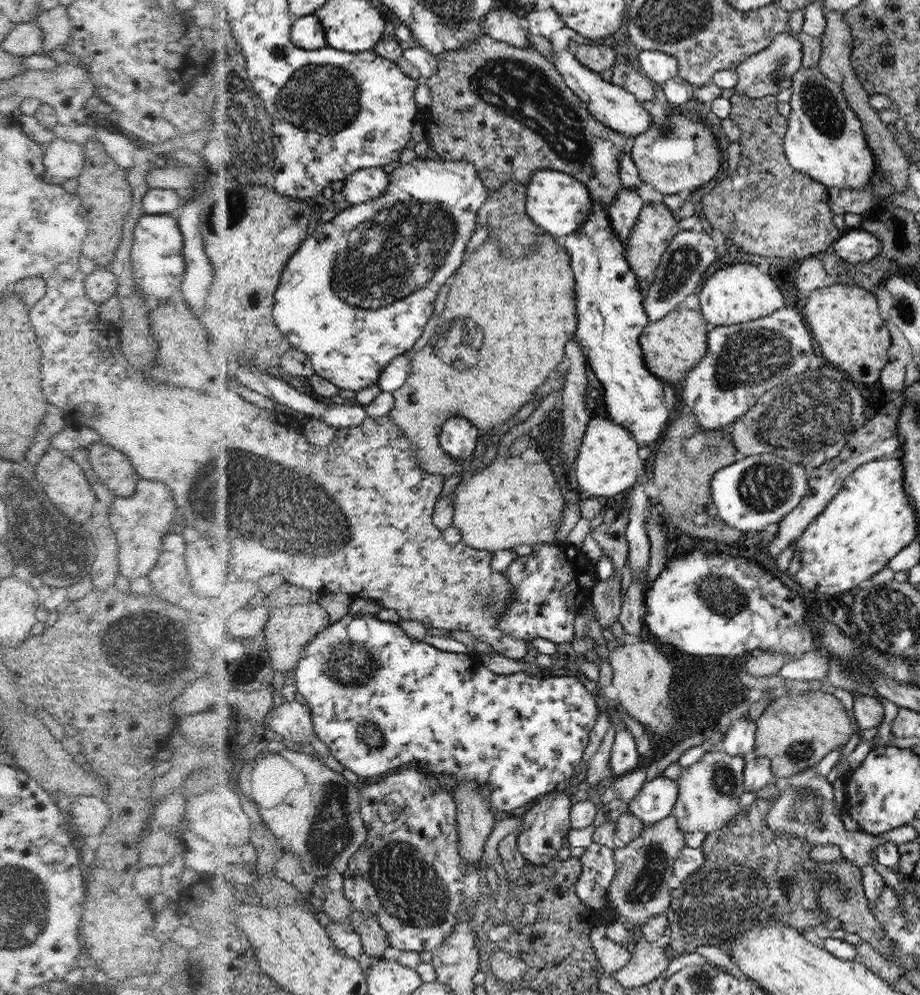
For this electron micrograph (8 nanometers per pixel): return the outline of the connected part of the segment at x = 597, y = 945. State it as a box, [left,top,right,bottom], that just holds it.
[590,926,631,976]

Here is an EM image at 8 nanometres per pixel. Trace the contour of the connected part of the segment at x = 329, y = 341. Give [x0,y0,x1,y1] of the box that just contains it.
[275,156,488,392]

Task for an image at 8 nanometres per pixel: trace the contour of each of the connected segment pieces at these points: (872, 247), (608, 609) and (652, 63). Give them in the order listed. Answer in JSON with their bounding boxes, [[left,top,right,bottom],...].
[[832,229,881,264],[589,574,623,630],[638,50,679,84]]

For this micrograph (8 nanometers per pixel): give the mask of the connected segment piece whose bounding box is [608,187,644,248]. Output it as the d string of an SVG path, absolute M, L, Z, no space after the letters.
M624 187L615 203L608 208L608 213L611 214L612 227L618 233L619 239L623 240L624 248L630 242L631 232L634 230L643 206L644 202L638 193L638 188Z

